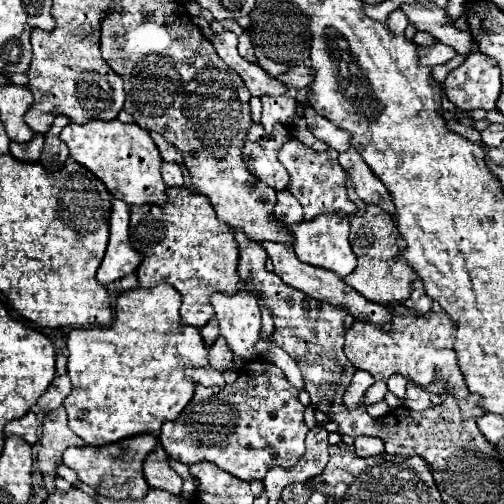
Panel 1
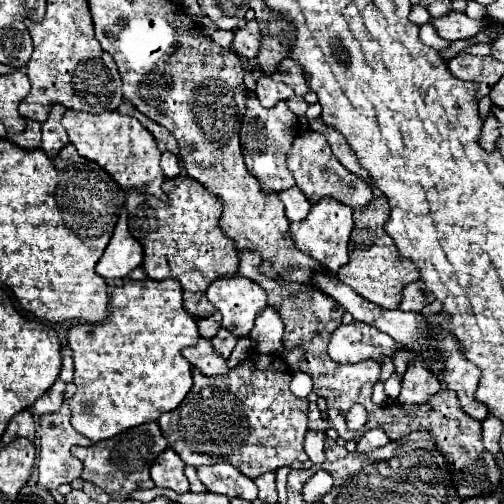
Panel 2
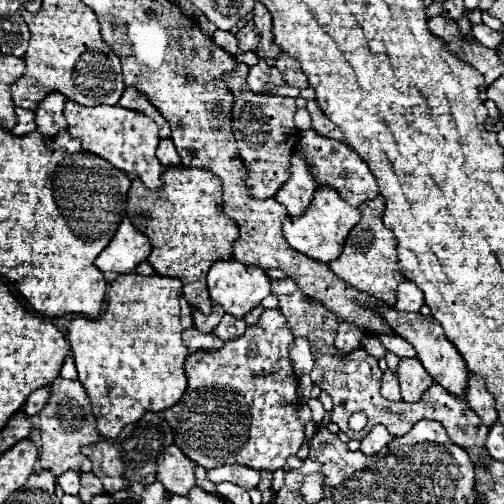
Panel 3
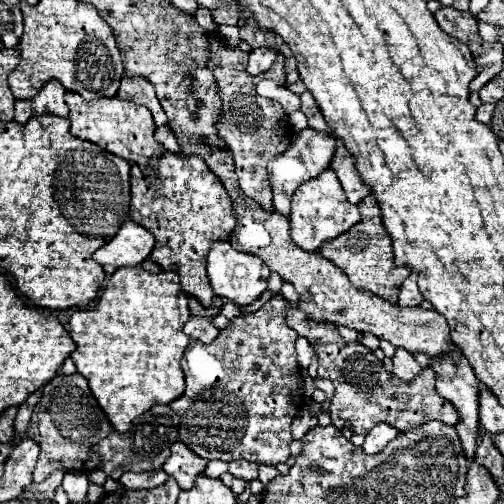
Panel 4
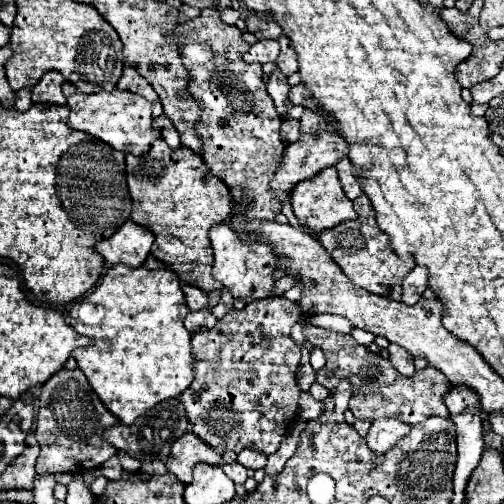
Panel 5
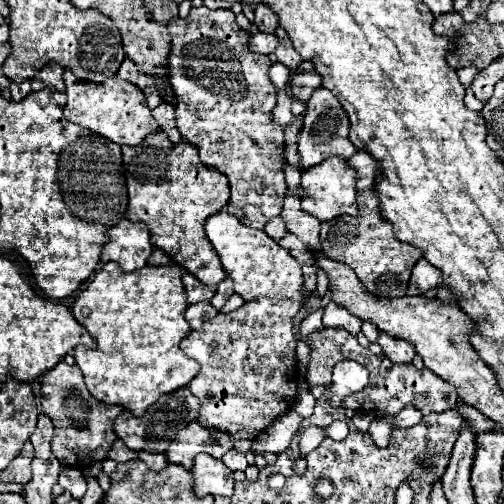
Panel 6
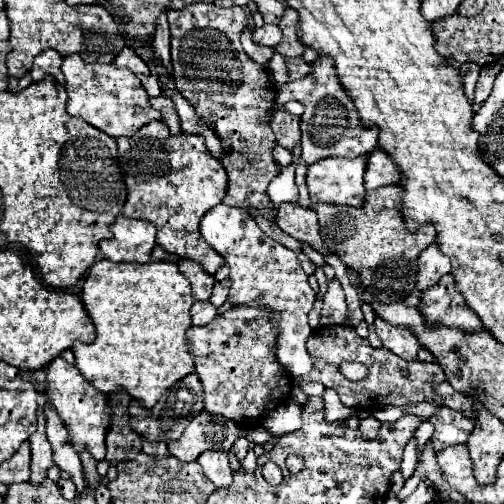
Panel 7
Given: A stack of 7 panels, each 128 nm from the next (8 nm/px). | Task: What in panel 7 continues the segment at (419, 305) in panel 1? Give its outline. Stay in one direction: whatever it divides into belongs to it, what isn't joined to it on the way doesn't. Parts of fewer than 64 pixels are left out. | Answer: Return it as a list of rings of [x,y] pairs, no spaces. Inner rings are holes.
[[[436,244],[428,246],[422,256],[416,260],[418,276],[416,276],[416,290],[424,292],[432,288],[444,274],[450,272],[450,260],[444,256]]]

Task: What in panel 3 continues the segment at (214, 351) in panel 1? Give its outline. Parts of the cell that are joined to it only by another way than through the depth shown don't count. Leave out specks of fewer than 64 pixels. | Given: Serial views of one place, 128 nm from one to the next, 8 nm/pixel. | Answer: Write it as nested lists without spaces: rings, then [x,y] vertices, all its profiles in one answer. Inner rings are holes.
[[[224,314],[222,322],[214,328],[214,334],[216,334],[220,340],[228,342],[228,340],[234,340],[236,336],[242,336],[244,330],[246,330],[246,322],[244,322],[244,320],[238,320],[238,318],[230,316],[230,314]]]

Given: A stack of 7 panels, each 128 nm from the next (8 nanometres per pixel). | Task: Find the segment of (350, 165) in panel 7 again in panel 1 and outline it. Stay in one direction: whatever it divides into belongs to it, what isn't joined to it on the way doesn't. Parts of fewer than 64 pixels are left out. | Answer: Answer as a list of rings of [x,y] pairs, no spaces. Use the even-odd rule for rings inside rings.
[[[324,214],[324,216],[318,216],[316,220],[294,224],[294,226],[290,226],[290,230],[294,234],[294,250],[296,250],[296,256],[300,262],[318,266],[324,270],[332,270],[340,278],[348,276],[356,268],[356,256],[348,242],[348,232],[350,232],[348,216]]]

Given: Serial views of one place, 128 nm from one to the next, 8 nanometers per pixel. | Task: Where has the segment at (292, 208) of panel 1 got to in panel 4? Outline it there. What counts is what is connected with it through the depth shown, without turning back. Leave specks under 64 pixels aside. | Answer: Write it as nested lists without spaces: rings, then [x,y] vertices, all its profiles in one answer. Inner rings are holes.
[[[306,128],[302,132],[298,132],[288,150],[276,158],[272,158],[272,162],[268,162],[268,174],[270,174],[270,184],[272,184],[272,194],[274,194],[274,208],[280,212],[281,215],[289,217],[292,194],[296,192],[296,188],[300,184],[304,184],[306,180],[316,178],[322,170],[328,168],[332,156],[334,156],[334,148],[336,148],[336,140],[324,132],[316,132],[312,128]]]

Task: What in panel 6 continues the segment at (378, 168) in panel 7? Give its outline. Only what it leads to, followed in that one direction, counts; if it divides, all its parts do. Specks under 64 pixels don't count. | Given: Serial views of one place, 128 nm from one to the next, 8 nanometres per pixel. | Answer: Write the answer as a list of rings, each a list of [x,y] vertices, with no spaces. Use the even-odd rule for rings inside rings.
[[[356,152],[356,156],[348,158],[348,166],[356,170],[356,188],[358,190],[374,188],[378,162],[368,152]]]

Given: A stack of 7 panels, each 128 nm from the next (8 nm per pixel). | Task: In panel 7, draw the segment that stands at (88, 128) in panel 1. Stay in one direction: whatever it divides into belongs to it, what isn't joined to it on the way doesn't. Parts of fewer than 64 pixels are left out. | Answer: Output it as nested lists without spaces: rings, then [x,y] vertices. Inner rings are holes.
[[[72,54],[64,58],[62,72],[66,76],[68,114],[82,118],[112,138],[134,136],[144,124],[160,120],[160,112],[150,106],[146,90],[128,68],[116,68],[114,64],[86,64],[78,54]]]

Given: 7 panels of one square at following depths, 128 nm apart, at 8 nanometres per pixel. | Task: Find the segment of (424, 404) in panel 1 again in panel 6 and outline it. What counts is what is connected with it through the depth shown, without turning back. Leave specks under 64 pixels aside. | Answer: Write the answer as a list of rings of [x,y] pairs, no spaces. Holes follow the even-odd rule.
[[[380,332],[380,340],[378,344],[382,346],[384,354],[394,362],[394,364],[408,364],[412,362],[412,358],[416,356],[416,350],[412,344],[406,344],[404,340],[398,340],[398,338],[392,338],[384,332]]]

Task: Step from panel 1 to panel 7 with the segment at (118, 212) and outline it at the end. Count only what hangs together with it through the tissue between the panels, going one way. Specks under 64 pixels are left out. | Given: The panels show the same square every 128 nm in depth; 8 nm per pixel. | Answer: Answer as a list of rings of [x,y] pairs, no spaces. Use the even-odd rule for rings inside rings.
[[[120,214],[110,230],[112,238],[100,242],[102,256],[110,258],[112,262],[150,262],[152,248],[156,246],[156,228],[152,228],[152,224]]]

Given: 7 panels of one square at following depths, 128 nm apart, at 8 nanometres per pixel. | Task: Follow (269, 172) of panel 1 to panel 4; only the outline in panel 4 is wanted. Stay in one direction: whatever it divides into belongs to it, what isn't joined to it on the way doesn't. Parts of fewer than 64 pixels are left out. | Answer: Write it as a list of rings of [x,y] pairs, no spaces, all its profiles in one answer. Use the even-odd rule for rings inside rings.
[[[210,34],[210,60],[208,68],[214,72],[214,78],[220,86],[222,96],[222,114],[216,124],[220,136],[224,136],[230,152],[236,160],[236,174],[242,192],[256,200],[266,210],[272,210],[272,192],[268,182],[266,164],[270,158],[286,152],[290,144],[288,136],[288,116],[284,114],[282,106],[276,100],[268,100],[258,96],[258,92],[252,86],[252,76],[246,72],[248,54],[240,48],[228,48],[222,46],[216,34]]]

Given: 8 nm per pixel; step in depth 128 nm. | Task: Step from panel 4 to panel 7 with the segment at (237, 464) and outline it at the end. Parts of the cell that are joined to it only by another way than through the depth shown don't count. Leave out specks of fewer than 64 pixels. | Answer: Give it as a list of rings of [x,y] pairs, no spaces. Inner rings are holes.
[[[284,402],[280,408],[272,410],[272,414],[266,416],[262,426],[270,432],[272,438],[280,438],[284,434],[296,432],[302,424],[302,406],[296,402]]]

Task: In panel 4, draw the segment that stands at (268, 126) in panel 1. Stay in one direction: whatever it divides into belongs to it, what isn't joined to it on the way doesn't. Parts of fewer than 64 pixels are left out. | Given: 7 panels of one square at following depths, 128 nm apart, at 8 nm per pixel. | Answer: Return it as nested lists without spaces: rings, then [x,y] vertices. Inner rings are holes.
[[[256,48],[256,50],[250,52],[250,62],[248,62],[248,68],[246,68],[246,70],[248,70],[252,76],[260,76],[260,74],[264,74],[264,72],[272,66],[274,58],[276,58],[276,50]]]

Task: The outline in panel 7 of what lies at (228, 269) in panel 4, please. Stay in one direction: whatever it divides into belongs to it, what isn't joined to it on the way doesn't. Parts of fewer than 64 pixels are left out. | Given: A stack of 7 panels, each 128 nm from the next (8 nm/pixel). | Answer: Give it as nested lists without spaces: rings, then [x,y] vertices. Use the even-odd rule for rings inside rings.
[[[226,204],[214,206],[202,218],[200,232],[204,240],[226,260],[230,268],[232,286],[228,300],[234,306],[252,300],[262,300],[266,306],[270,306],[274,314],[274,324],[278,328],[278,346],[276,346],[278,362],[294,378],[306,376],[312,368],[312,360],[306,352],[306,338],[312,334],[312,328],[308,326],[308,312],[314,306],[316,292],[310,288],[296,252],[264,236],[264,232],[248,214],[244,214],[240,208],[232,208]]]

